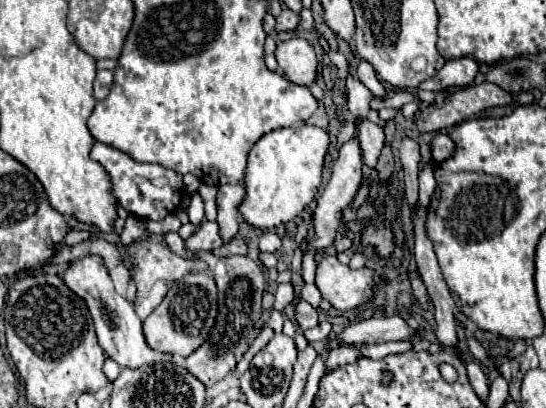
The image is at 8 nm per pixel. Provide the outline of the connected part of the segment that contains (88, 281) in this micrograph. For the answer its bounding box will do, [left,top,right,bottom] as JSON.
[64,256,168,368]

